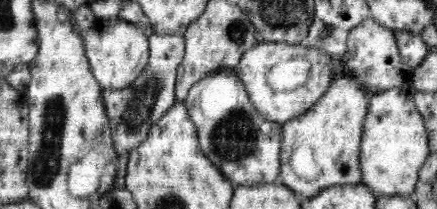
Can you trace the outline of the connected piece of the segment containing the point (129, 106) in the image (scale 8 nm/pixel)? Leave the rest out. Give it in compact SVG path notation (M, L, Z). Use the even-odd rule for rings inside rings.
M152 34L149 41L149 61L140 76L127 88L102 92L102 107L109 118L110 134L113 140L118 164L116 164L115 185L125 188L128 172L128 153L146 140L150 127L162 118L177 102L176 74L185 56L185 39L182 36Z

